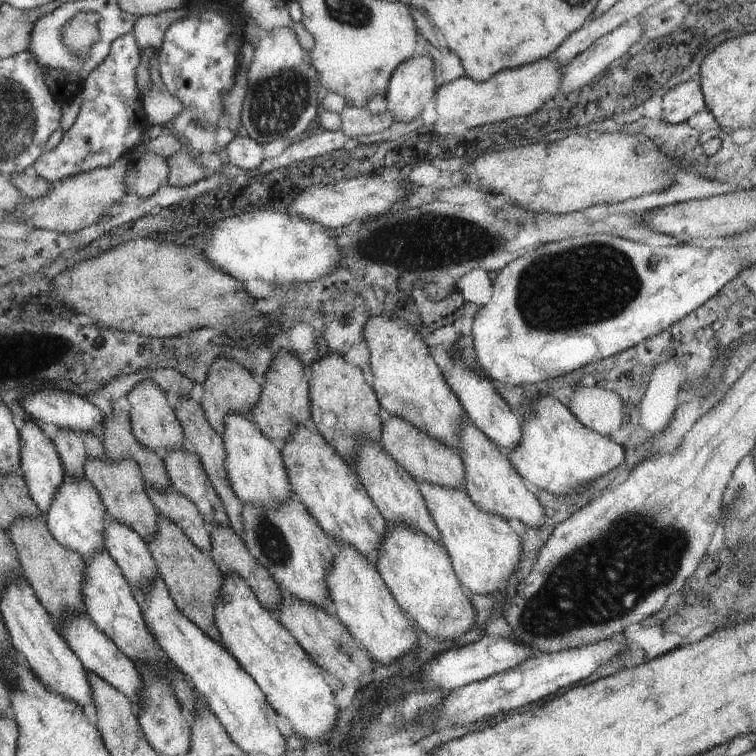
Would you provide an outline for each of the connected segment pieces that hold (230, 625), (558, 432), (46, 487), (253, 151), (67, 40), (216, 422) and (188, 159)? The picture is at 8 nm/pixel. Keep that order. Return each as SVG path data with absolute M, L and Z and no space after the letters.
M238 574L223 576L214 606L214 624L218 626L224 648L252 677L277 714L290 720L300 738L320 744L334 732L340 709L334 700L335 692L322 676L322 668L308 658L307 652L272 612L258 602Z
M544 398L536 410L532 408L528 416L520 419L522 440L505 455L522 478L554 497L578 494L624 462L625 451L620 445L582 424L567 406L554 402L554 398Z
M13 412L11 415L20 439L20 474L27 484L32 500L42 514L45 514L50 510L54 494L62 486L66 476L62 460L60 460L59 452L56 450L53 440L44 434L39 422L32 419L25 420L24 417L15 415Z
M246 134L236 135L222 150L230 164L244 170L254 170L264 162L264 148Z
M82 12L60 28L60 40L70 56L86 56L94 42L100 40L100 30L96 26L98 20L100 16L94 12Z
M216 358L208 372L206 372L206 378L202 382L204 387L203 398L201 407L204 414L208 419L208 422L212 425L212 428L220 434L224 434L224 416L230 414L230 412L250 412L258 398L260 398L261 380L256 375L249 371L242 364L238 364L236 360L230 360L230 358Z
M176 152L167 158L168 161L168 178L164 185L186 188L190 184L196 184L204 180L209 173L196 158L191 157L188 153Z

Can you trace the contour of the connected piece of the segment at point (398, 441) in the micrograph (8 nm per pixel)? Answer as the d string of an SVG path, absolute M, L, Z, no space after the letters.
M390 414L390 417L390 421L382 422L380 444L410 476L420 480L420 482L430 482L430 484L442 486L442 488L466 489L464 465L458 451L448 448L442 442L432 440L430 436L416 430L406 420L402 420L398 416L392 416L392 414Z

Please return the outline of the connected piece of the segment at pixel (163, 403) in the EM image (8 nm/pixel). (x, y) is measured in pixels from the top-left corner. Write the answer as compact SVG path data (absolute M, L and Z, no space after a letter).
M149 378L139 382L127 394L130 402L129 421L136 440L144 446L150 448L152 452L158 452L158 448L172 448L172 450L182 450L187 448L184 431L180 422L178 422L175 410L166 398L166 392Z

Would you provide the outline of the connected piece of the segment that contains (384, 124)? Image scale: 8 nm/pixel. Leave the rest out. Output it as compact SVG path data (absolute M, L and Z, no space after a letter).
M347 106L339 114L340 118L342 118L342 124L340 125L342 134L346 134L351 140L355 137L370 136L384 132L396 122L390 116L388 110L384 110L382 114L372 114L367 106L362 106L362 108Z

